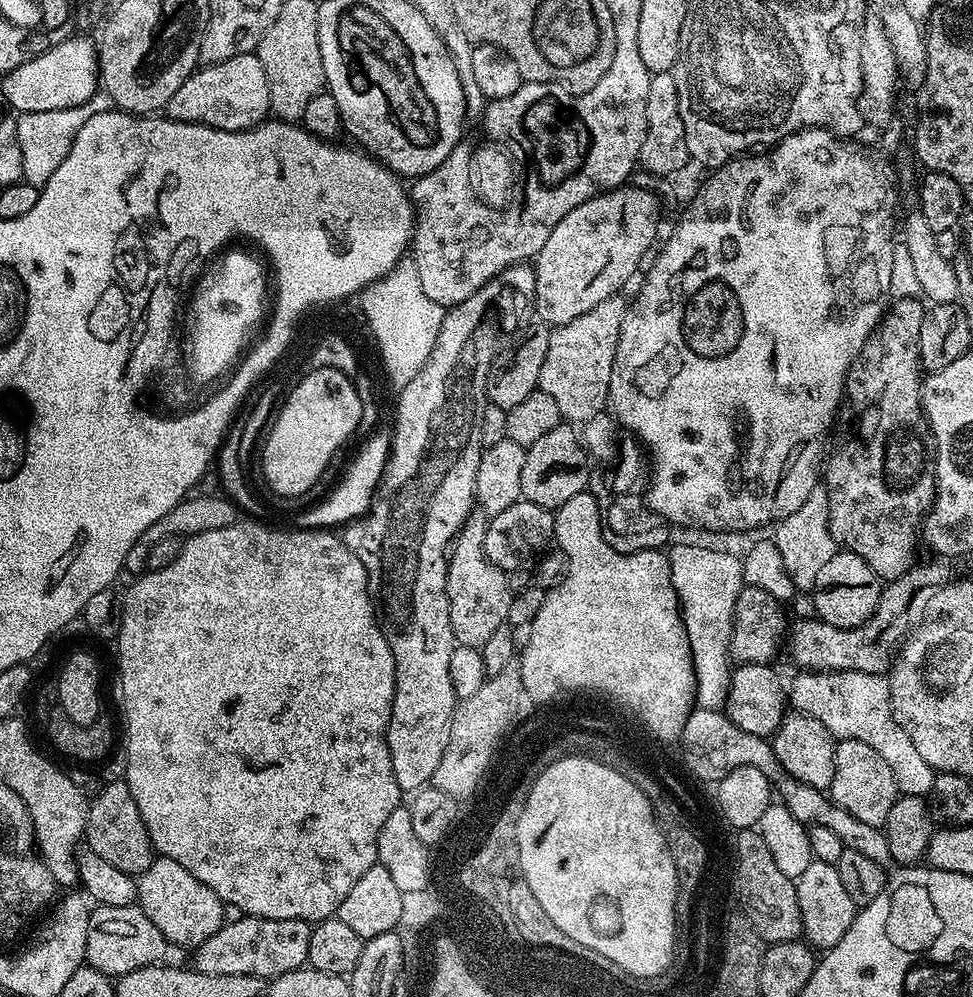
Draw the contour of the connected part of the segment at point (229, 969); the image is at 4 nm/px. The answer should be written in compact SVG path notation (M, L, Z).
M241 915L240 920L225 922L218 931L210 934L206 942L194 949L195 971L215 976L242 974L275 978L293 972L308 964L310 934L313 925L298 918L258 918Z

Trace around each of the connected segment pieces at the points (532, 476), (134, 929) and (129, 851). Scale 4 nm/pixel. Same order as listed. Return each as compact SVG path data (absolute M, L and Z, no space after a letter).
M561 422L554 430L549 430L538 442L527 445L526 462L522 462L522 490L523 499L538 506L555 510L570 502L574 494L585 491L588 487L588 477L594 468L588 465L588 452L575 432L573 425Z
M101 904L92 908L90 930L86 938L87 967L98 970L109 978L119 978L139 968L150 968L161 963L160 960L170 951L170 945L162 930L146 918L138 906L106 906Z
M123 779L106 785L96 797L94 795L91 797L84 835L91 852L98 854L98 858L110 862L110 866L122 870L122 874L139 878L152 865L154 849L148 831L142 822L142 814L138 814L134 794L130 794L128 785Z

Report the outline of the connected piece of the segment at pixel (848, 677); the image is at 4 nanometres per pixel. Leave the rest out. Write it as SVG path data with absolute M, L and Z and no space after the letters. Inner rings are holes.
M807 670L801 671L799 675L800 677L790 684L790 704L795 711L805 712L810 718L818 718L818 722L822 722L822 726L826 726L826 730L830 730L837 741L866 742L866 746L878 750L878 755L885 760L886 766L890 766L890 771L894 774L894 782L899 795L927 797L936 772L930 766L930 762L926 762L926 758L918 754L914 742L910 742L910 734L906 734L906 730L902 730L902 726L894 718L887 675L866 672L809 672Z

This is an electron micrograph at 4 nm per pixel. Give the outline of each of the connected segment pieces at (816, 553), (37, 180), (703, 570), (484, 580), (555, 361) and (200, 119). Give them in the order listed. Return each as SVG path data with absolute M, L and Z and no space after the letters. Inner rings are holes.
M822 484L810 492L810 497L792 515L779 521L775 527L776 534L773 541L776 544L785 568L789 573L795 587L799 590L810 592L816 587L819 571L830 562L838 545L836 539L829 532L829 494L827 488Z
M97 94L91 100L78 106L70 106L66 110L38 110L37 112L21 112L15 117L17 136L22 152L23 183L33 184L35 188L43 188L45 182L62 166L66 154L70 154L70 146L74 146L74 138L78 138L78 130L94 113L105 107L103 95Z
M678 544L669 547L667 558L671 580L690 642L695 670L697 709L725 711L729 687L732 684L731 641L736 616L737 598L744 587L743 561L722 550L698 544ZM671 549L671 550L670 550Z
M472 514L460 527L460 533L452 542L448 558L448 605L450 626L456 635L457 645L479 648L494 634L494 630L505 627L514 593L508 585L508 572L492 565L487 560L483 543L488 520L483 515Z
M617 294L606 298L606 302L598 302L594 310L586 310L586 314L574 318L574 322L557 324L549 331L546 358L540 371L539 391L550 394L558 405L561 417L568 422L576 420L592 420L600 411L609 407L608 391L610 390L610 374L614 366L614 354L618 350L618 334L622 334L622 322L628 313L629 301Z
M238 54L226 62L197 67L178 86L166 109L167 119L187 124L205 124L227 132L243 132L263 124L270 112L270 86L266 86L266 70L255 54Z

